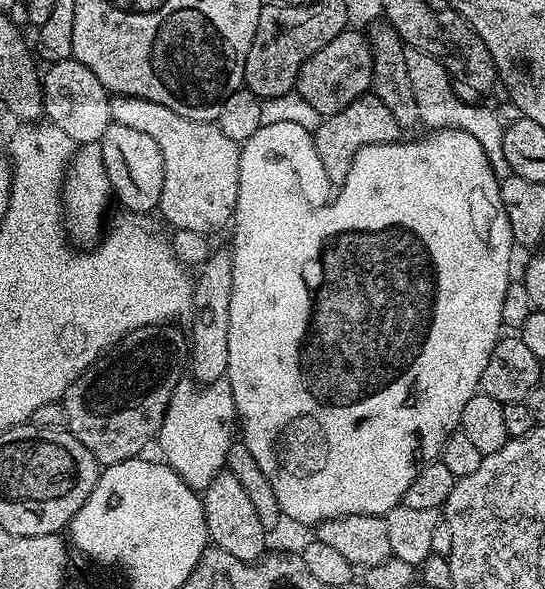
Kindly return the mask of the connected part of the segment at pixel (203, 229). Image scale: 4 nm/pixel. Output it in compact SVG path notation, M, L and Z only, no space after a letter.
M127 95L111 98L110 118L120 125L129 125L139 133L148 133L148 137L160 145L160 157L164 157L164 189L160 193L158 207L163 217L171 223L171 228L193 229L196 233L213 236L214 231L233 220L240 181L240 145L232 141L232 137L224 137L217 122L192 121L188 117L180 117L180 113L172 113L168 105L156 105L156 101Z

